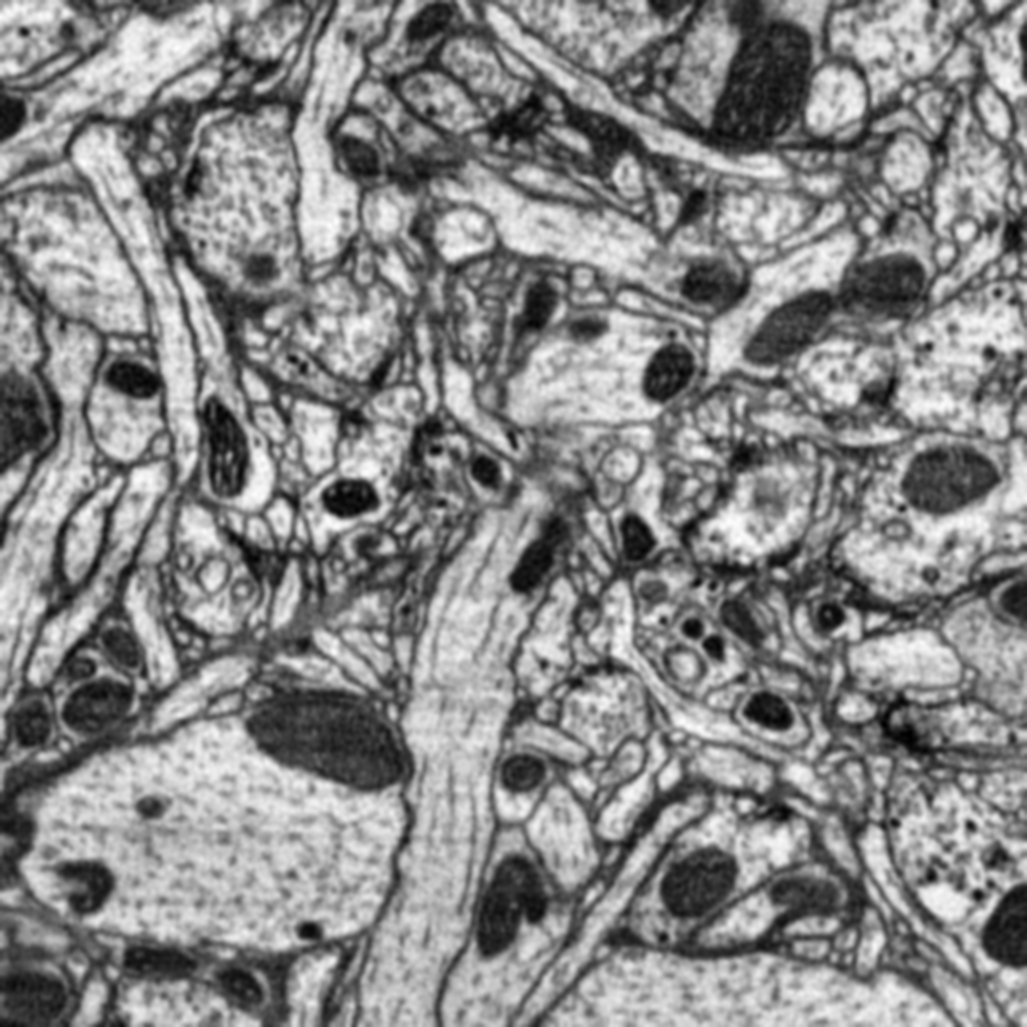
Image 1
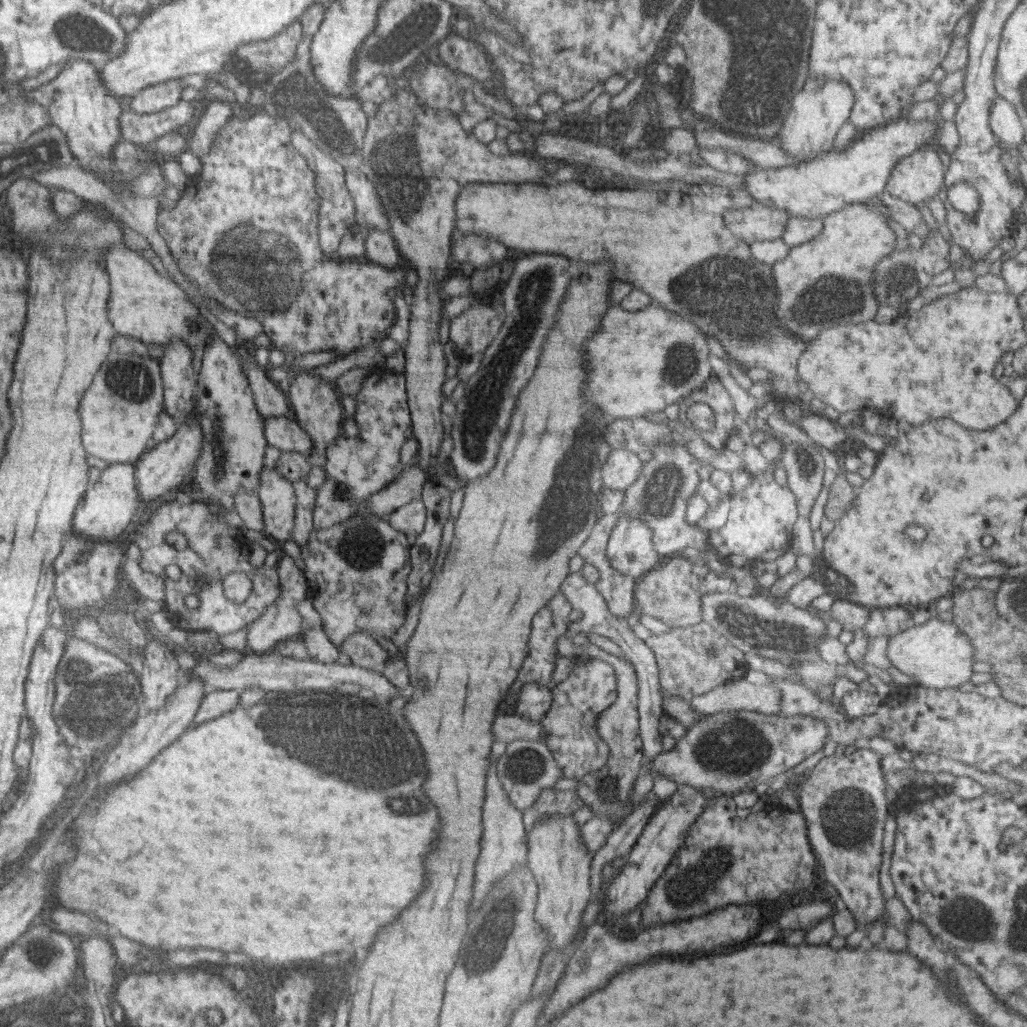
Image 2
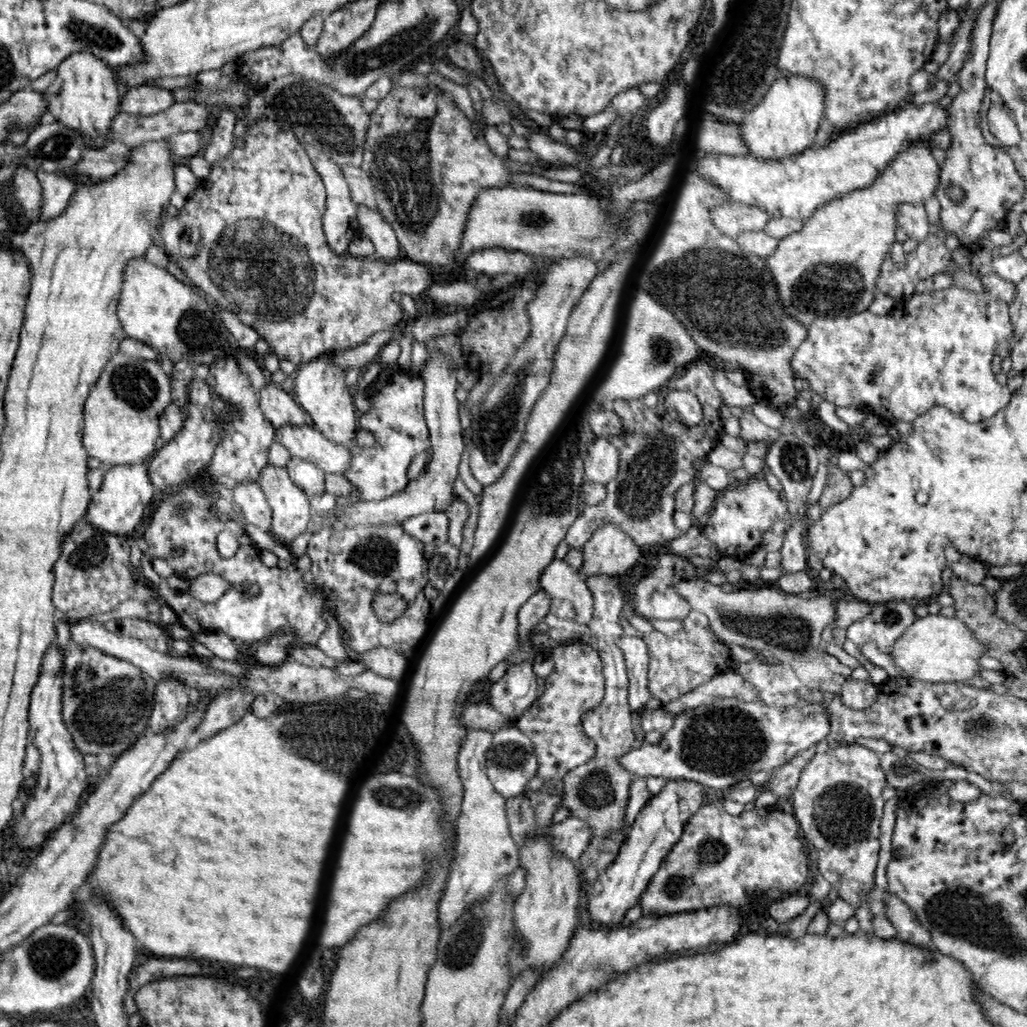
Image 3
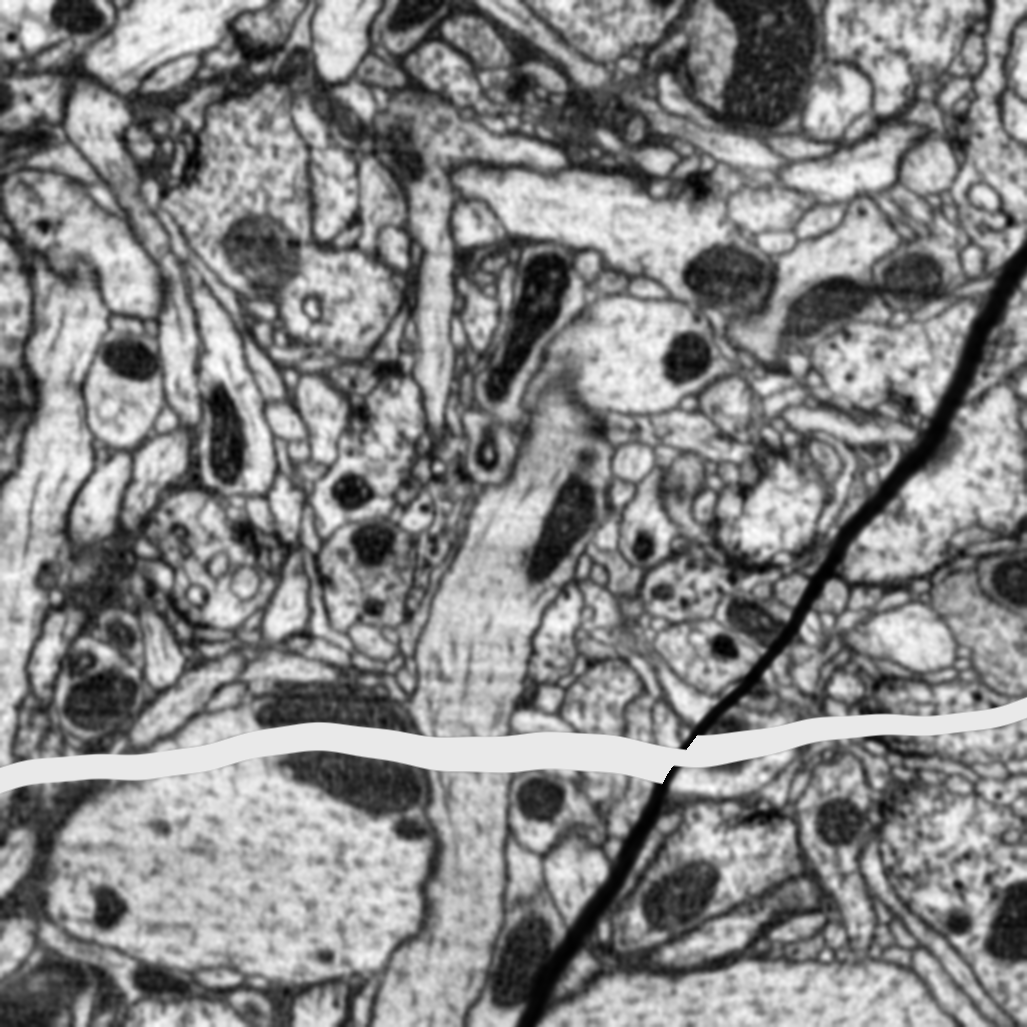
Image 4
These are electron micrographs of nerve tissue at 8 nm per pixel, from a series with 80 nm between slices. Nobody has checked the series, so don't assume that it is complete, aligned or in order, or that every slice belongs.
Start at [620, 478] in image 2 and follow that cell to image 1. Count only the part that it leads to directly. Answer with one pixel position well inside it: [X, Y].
[622, 465]

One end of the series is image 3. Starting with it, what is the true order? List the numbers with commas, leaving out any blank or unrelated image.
3, 2, 4, 1

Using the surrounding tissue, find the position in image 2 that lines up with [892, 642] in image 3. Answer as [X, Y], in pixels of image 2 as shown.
[898, 645]

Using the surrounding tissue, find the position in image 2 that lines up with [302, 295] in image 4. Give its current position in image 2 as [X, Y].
[298, 309]

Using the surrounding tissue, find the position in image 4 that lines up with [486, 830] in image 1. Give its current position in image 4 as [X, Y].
[504, 864]

